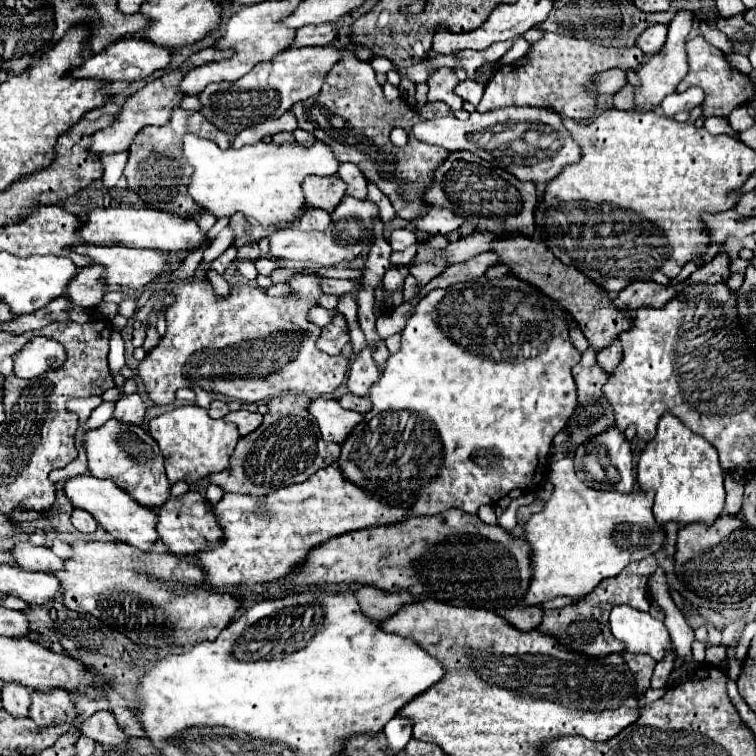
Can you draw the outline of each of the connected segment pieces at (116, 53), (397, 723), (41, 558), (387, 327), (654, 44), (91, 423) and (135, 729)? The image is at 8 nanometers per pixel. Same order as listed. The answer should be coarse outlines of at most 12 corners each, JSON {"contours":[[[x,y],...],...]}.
{"contours":[[[127,37],[71,71],[77,79],[139,81],[167,69],[171,49]],[[393,717],[385,725],[389,749],[399,753],[411,739],[413,721]],[[17,543],[13,555],[21,569],[53,573],[63,561],[47,547]],[[413,299],[377,319],[377,333],[387,339],[407,325]],[[651,25],[637,39],[645,55],[653,55],[667,39],[667,25]],[[103,403],[89,415],[85,429],[109,421],[115,403]],[[115,707],[113,715],[129,737],[147,737],[135,713]]]}

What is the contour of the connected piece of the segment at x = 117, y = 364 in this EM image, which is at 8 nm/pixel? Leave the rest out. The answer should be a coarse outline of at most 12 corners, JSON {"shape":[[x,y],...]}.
{"shape":[[117,329],[111,331],[109,369],[121,391],[123,377],[119,369],[125,365],[123,339]]}

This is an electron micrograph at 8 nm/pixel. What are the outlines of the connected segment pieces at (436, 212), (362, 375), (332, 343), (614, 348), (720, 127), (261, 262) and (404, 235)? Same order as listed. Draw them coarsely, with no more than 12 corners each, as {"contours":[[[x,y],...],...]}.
{"contours":[[[431,207],[429,213],[411,221],[429,235],[451,233],[463,225],[459,213]],[[365,347],[349,369],[347,387],[365,397],[379,379],[379,369]],[[341,313],[321,329],[317,347],[339,355],[349,341]],[[615,339],[597,353],[597,363],[611,373],[621,361],[621,345]],[[707,117],[704,127],[713,135],[738,137],[727,118]],[[257,259],[254,264],[261,275],[271,275],[279,265],[275,259]],[[393,229],[389,245],[393,251],[417,243],[415,231]]]}

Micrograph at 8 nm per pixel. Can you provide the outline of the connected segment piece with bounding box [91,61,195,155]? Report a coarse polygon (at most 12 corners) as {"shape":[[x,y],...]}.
{"shape":[[195,65],[155,79],[123,105],[119,119],[91,135],[91,153],[127,151],[135,133],[165,125]]}

